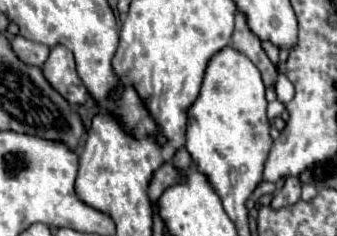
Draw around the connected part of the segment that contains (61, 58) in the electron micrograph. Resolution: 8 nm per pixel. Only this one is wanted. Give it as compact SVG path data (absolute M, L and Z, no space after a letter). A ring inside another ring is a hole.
M56 45L50 49L50 57L42 67L46 81L72 105L84 105L88 91L76 73L76 61L70 49Z

